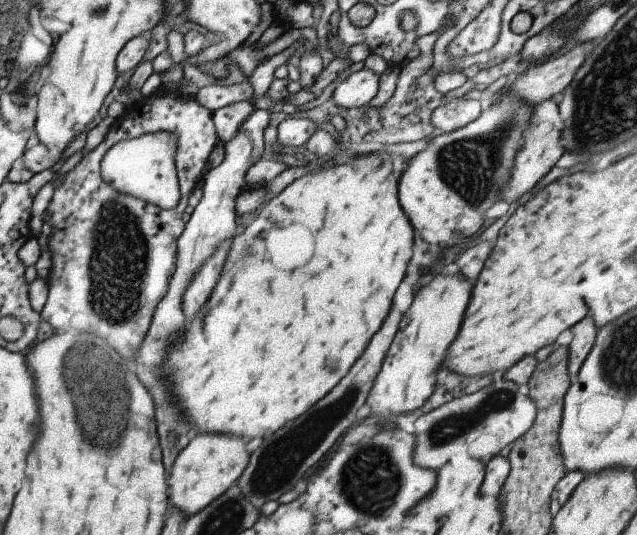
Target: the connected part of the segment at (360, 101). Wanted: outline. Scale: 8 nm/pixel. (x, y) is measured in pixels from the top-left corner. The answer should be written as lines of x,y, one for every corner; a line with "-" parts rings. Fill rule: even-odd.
363,66
358,71
347,75
332,91
330,98
334,104
345,109
363,107
375,97
375,93
379,89
379,76

